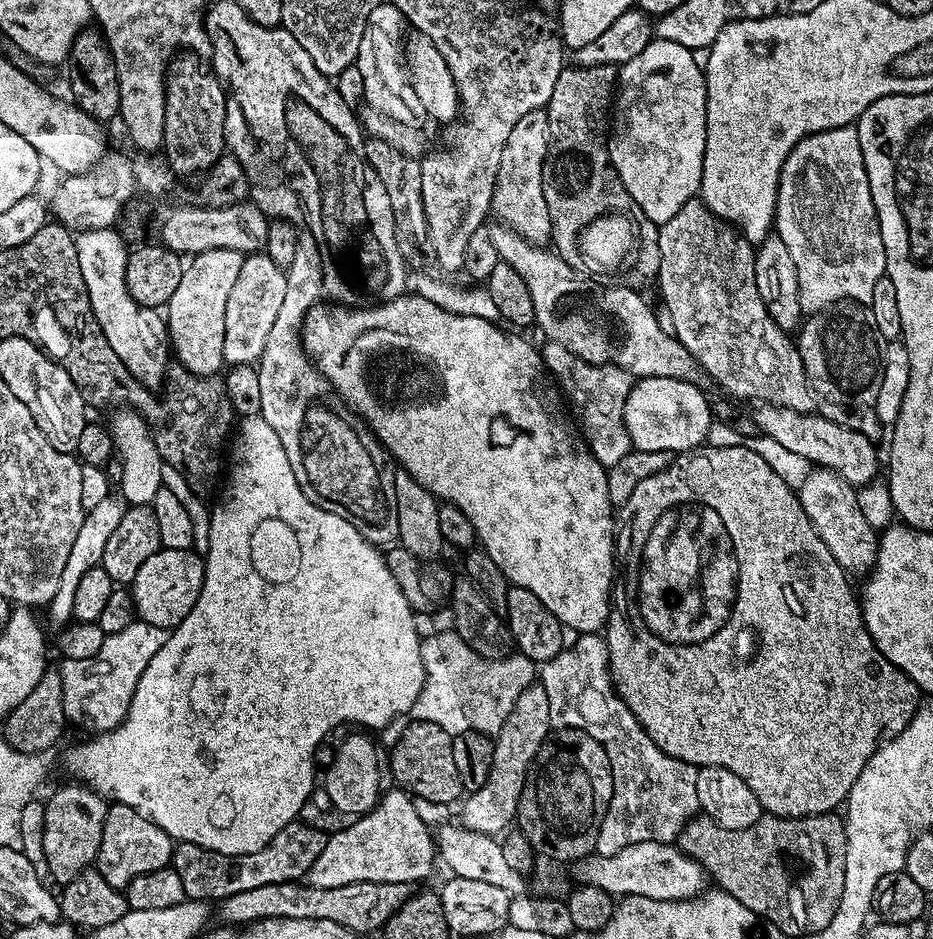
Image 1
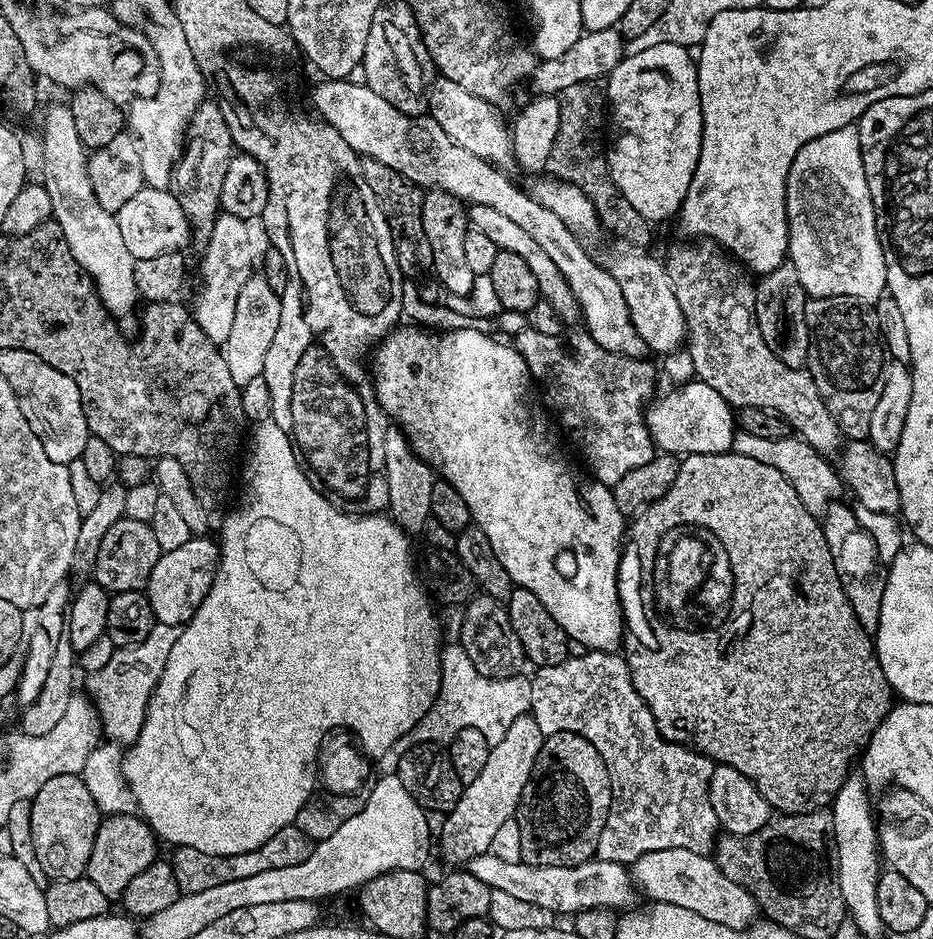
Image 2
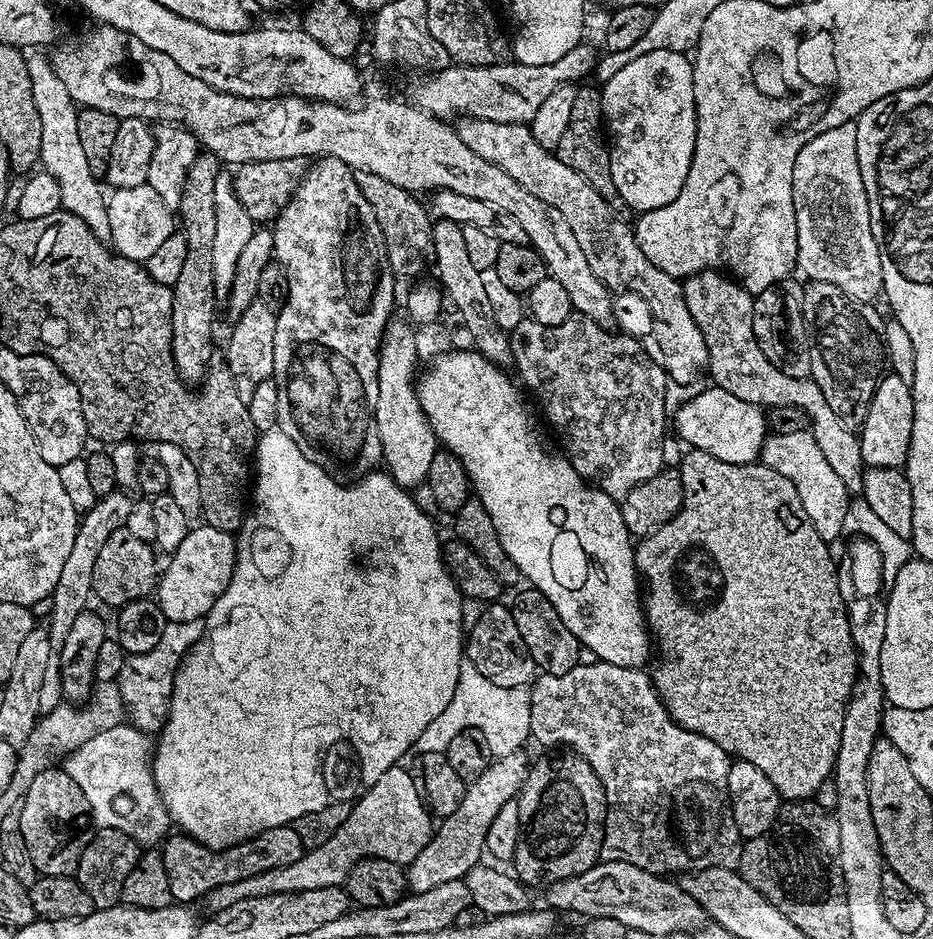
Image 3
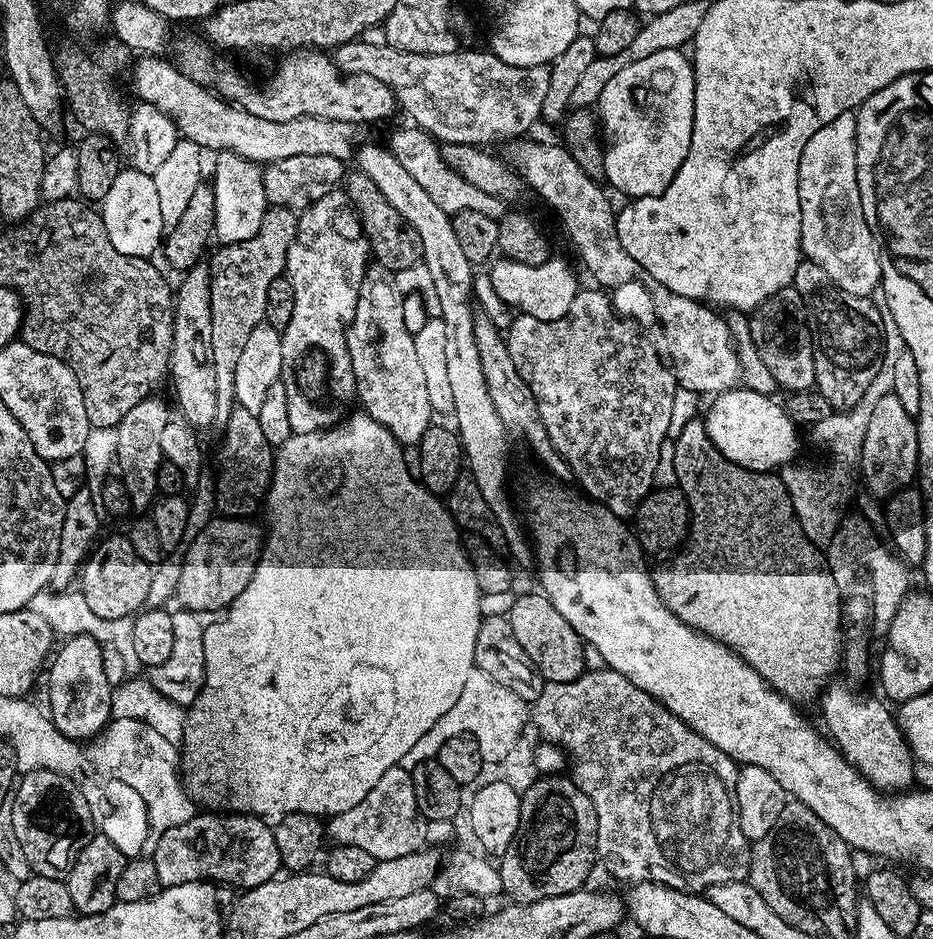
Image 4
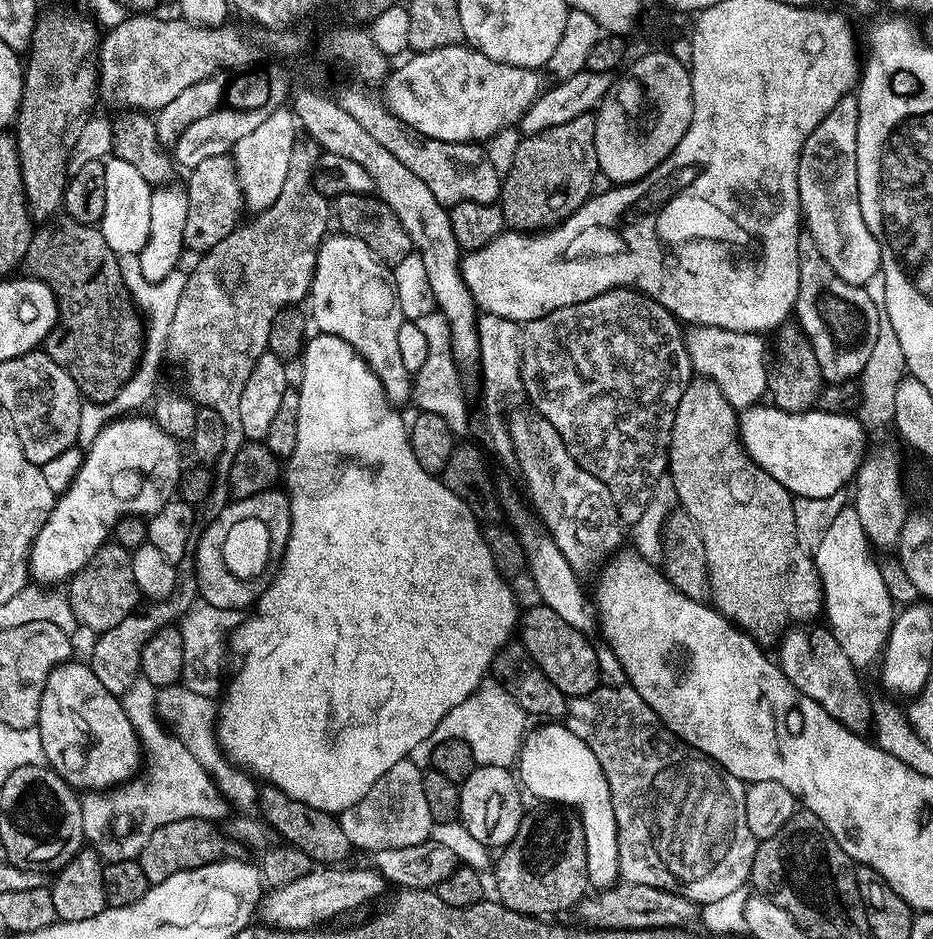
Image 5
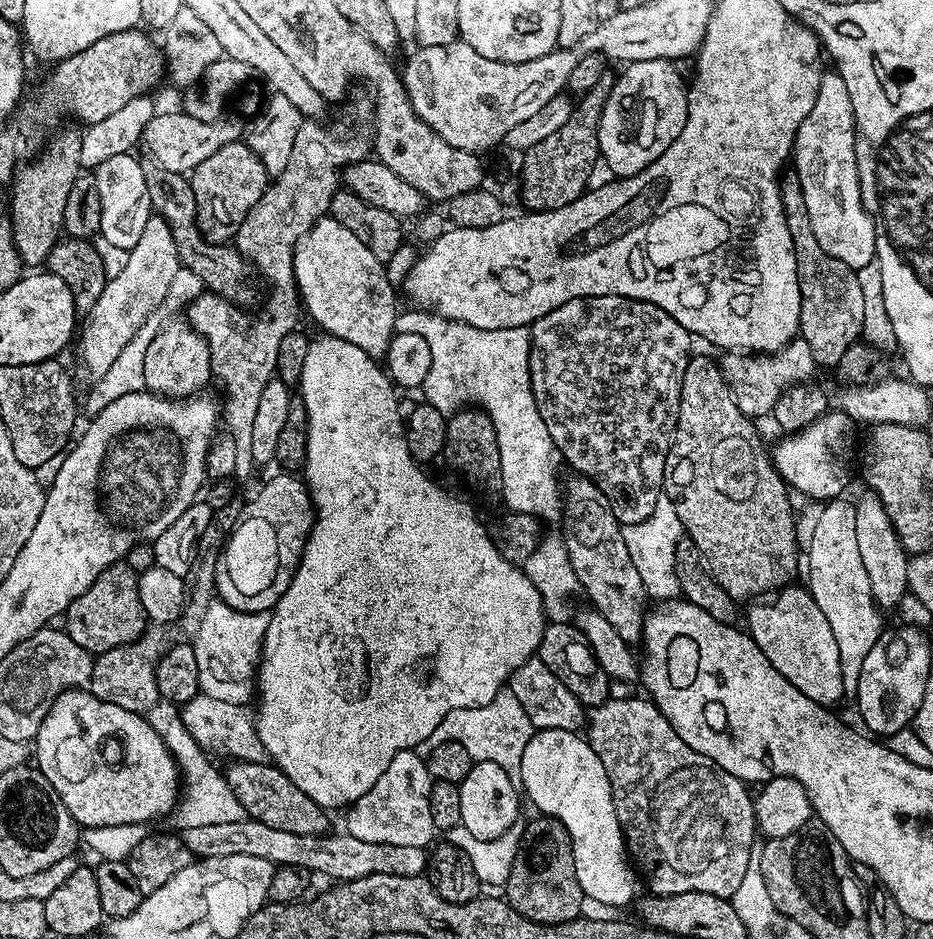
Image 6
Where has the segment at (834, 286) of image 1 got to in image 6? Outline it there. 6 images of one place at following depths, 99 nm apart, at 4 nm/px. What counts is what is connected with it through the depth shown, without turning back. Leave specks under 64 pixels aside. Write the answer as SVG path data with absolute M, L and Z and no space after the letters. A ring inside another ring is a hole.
M825 71L820 78L818 98L810 114L798 126L794 145L794 171L798 174L802 194L806 198L806 210L810 210L810 223L814 225L814 234L818 237L818 246L826 250L838 262L846 262L846 266L857 270L876 259L876 225L874 216L864 209L865 193L860 186L860 166L856 160L856 119L854 106L850 102L850 90L846 90L846 82L842 82L839 72Z

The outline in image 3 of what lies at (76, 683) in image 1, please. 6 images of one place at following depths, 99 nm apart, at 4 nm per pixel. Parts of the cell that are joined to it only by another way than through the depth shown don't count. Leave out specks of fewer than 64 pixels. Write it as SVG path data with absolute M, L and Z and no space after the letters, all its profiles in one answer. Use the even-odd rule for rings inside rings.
M204 620L194 622L167 623L161 640L149 653L134 653L124 661L115 682L121 692L124 711L132 727L149 734L159 733L168 717L168 707L172 701L174 678L185 656L201 643L200 636L206 629Z

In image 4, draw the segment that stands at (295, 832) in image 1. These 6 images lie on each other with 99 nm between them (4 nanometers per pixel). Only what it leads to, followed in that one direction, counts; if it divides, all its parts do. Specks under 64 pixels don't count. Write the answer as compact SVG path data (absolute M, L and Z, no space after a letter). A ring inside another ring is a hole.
M197 814L190 822L174 826L158 838L156 849L151 859L154 870L158 870L158 882L161 889L182 886L190 882L215 882L220 886L237 884L240 890L257 888L281 875L282 865L278 852L278 842L274 842L273 825L267 819L247 814Z

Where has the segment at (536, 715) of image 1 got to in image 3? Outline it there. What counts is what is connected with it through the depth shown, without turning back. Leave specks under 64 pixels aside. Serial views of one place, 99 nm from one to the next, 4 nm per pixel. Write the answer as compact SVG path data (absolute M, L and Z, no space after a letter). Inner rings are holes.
M520 752L493 759L488 769L471 781L465 790L465 796L458 805L458 810L449 817L441 819L432 837L422 846L418 858L414 858L406 868L406 884L413 893L434 890L434 886L442 886L442 882L463 880L471 868L481 863L485 855L486 834L494 814L510 800L515 800L524 778L528 775L529 761L523 760Z

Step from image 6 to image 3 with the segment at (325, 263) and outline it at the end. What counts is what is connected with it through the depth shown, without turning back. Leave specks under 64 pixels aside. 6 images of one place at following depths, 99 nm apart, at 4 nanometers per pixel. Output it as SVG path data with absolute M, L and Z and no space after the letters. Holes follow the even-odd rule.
M399 318L388 321L388 326L384 330L384 339L380 342L378 353L378 396L372 401L372 417L378 430L378 442L382 446L382 464L392 481L400 488L416 490L416 487L423 485L428 479L430 461L438 450L438 441L432 432L432 427L428 425L428 420L424 416L418 398L416 397L416 385L414 381L418 376L418 357L415 350L415 338L413 329L407 328Z

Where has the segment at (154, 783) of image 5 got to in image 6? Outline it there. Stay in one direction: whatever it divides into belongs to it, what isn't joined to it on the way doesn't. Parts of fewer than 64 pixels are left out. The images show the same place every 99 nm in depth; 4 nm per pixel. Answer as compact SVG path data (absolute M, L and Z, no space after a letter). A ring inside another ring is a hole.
M157 706L147 713L146 719L154 731L164 740L164 744L172 751L176 766L180 769L186 781L186 794L181 795L170 820L177 824L180 830L194 826L209 825L214 821L234 820L242 816L240 800L230 790L227 779L211 764L205 751L196 744L179 715L171 712L171 707Z

